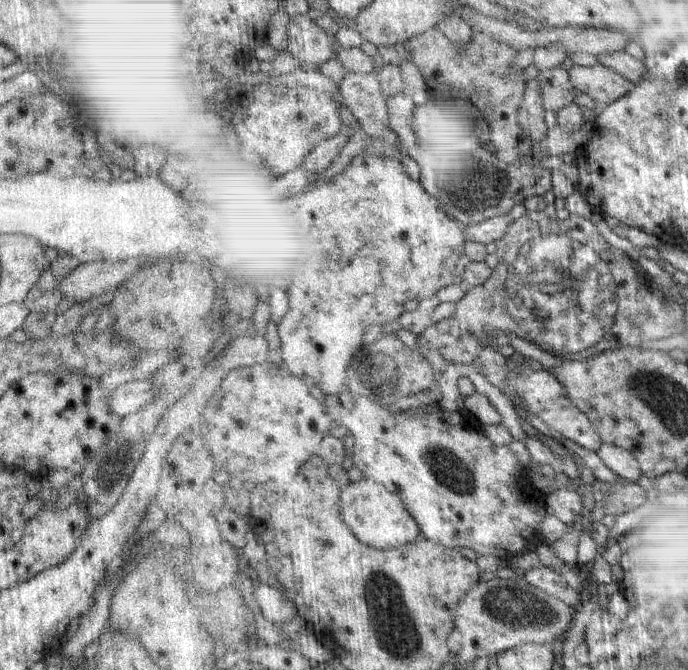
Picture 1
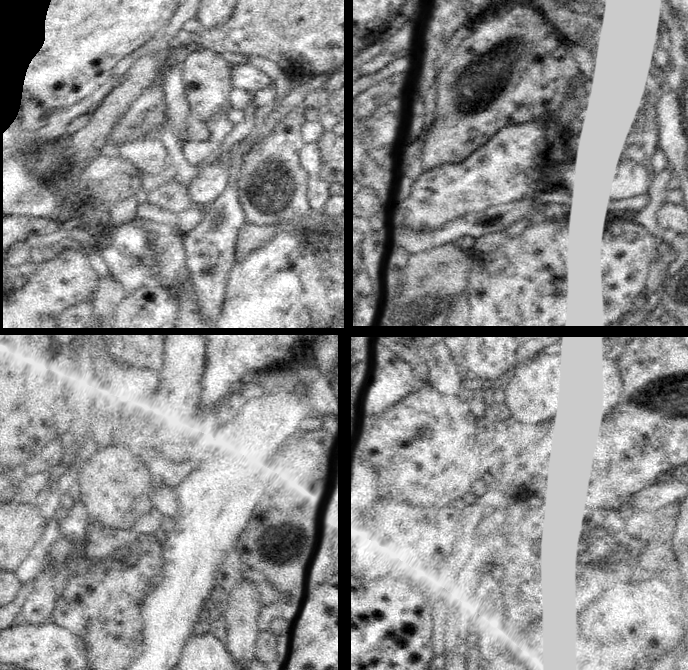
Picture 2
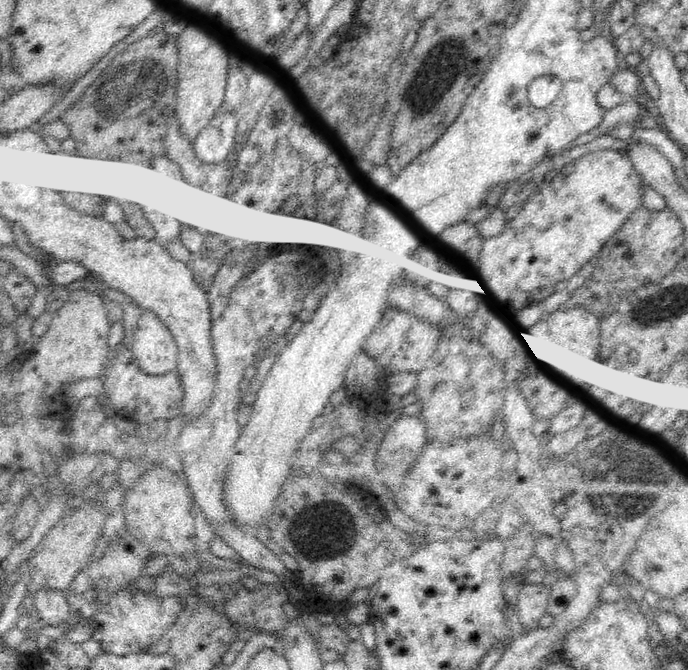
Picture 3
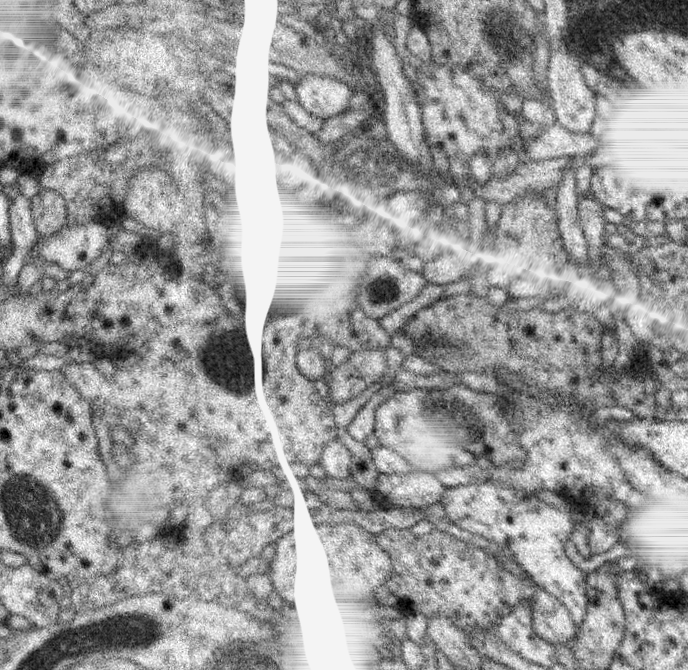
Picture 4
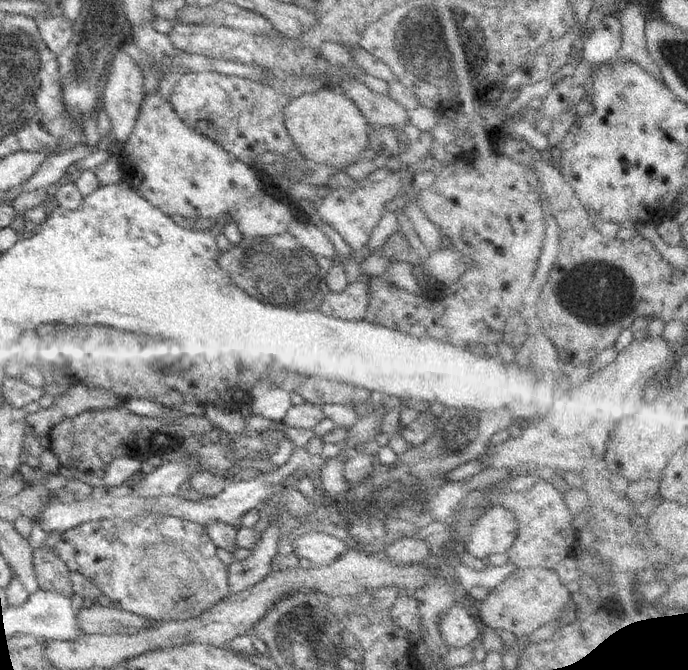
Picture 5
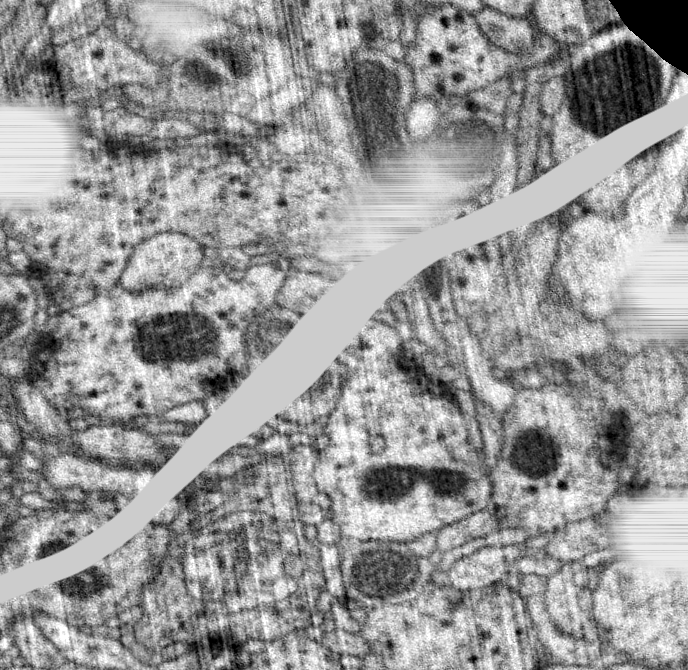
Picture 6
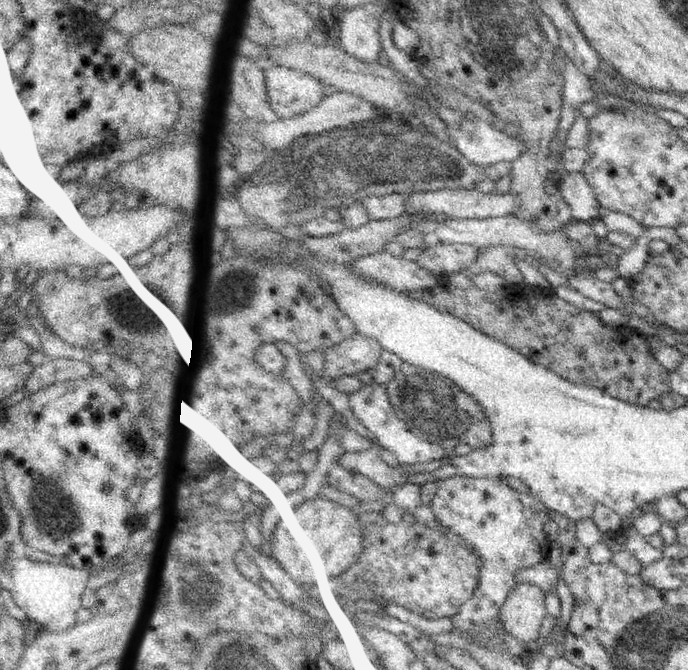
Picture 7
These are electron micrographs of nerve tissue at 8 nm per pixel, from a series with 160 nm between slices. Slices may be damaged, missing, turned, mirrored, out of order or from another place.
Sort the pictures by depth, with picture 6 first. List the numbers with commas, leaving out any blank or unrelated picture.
6, 1, 2, 3, 5, 7, 4

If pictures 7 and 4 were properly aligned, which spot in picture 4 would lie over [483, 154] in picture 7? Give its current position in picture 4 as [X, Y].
[493, 157]

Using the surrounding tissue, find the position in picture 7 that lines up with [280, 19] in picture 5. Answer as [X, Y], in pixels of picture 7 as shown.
[336, 654]

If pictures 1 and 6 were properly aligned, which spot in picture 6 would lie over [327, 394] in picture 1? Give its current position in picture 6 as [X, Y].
[284, 280]

